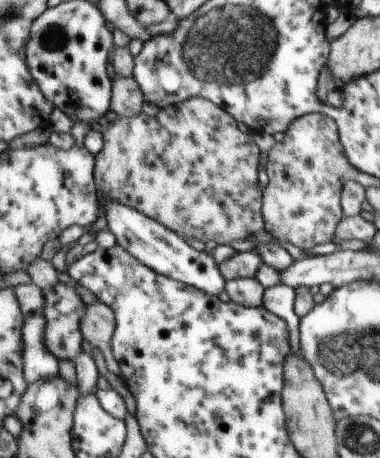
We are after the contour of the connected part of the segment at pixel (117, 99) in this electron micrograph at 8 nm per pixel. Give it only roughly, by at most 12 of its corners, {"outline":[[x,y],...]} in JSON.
{"outline":[[132,76],[113,80],[112,109],[120,117],[143,112],[145,95]]}

